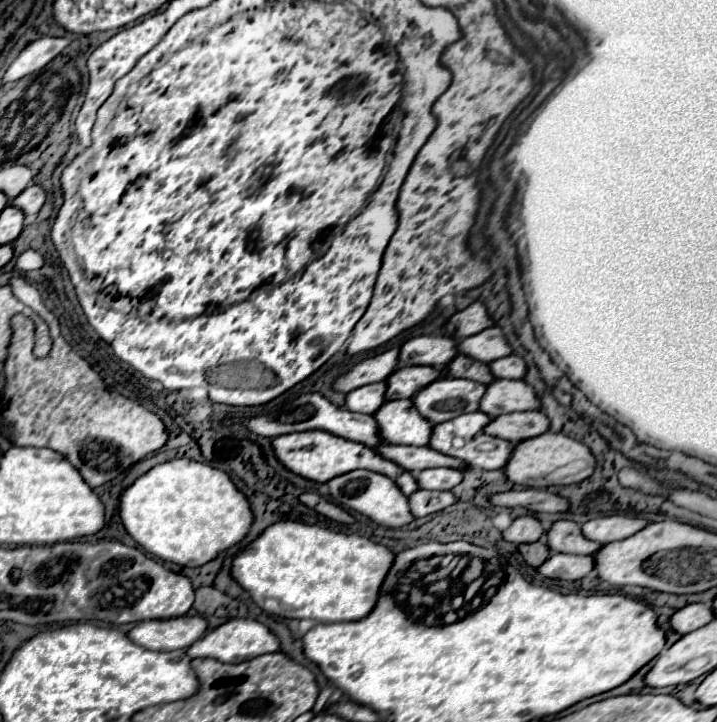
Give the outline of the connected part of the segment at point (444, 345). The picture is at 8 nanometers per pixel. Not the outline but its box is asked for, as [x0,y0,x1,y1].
[399,335,457,371]

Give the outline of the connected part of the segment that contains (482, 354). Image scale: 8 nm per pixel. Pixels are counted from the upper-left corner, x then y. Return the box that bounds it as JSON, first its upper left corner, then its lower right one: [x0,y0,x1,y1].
[457,325,511,363]

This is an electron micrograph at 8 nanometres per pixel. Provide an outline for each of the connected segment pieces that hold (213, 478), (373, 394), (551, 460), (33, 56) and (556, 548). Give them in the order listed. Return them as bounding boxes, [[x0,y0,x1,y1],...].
[[117,459,253,567],[345,383,385,415],[503,433,595,487],[3,37,69,83],[545,521,601,555]]

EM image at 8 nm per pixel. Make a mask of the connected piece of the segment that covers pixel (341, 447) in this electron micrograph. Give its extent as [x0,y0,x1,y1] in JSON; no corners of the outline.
[271,431,419,495]

